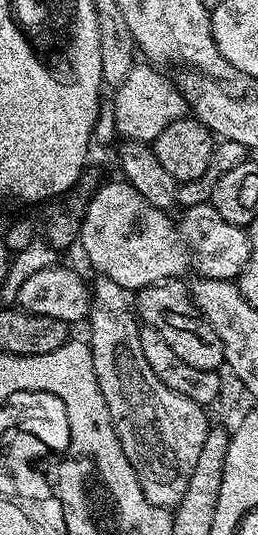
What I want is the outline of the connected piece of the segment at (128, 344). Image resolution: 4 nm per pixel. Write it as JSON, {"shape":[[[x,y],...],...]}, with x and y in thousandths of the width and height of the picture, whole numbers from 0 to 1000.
{"shape":[[[395,516],[364,523],[372,527],[353,535],[345,645],[360,665],[360,695],[376,695],[376,718],[391,725],[391,740],[407,740],[407,755],[422,763],[422,778],[453,807],[453,822],[500,867],[516,867],[562,927],[601,946],[674,950],[694,944],[702,927],[717,927],[717,912],[733,912],[733,890],[748,890],[748,875],[764,869],[779,837],[795,832],[795,815],[810,802],[806,768],[748,748],[733,748],[733,740],[702,740],[702,733],[671,733],[671,725],[624,718],[609,695],[593,695],[547,650],[539,626],[547,604],[496,551],[453,531],[438,531],[438,523]]]}

